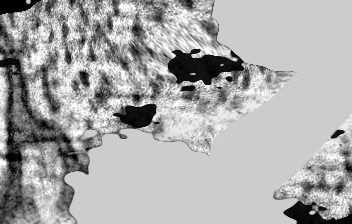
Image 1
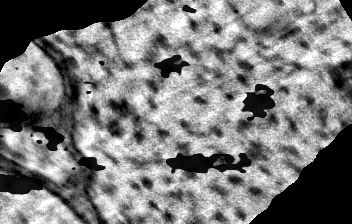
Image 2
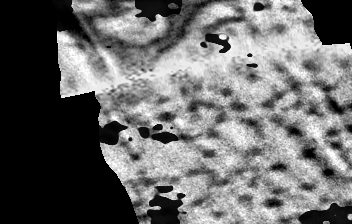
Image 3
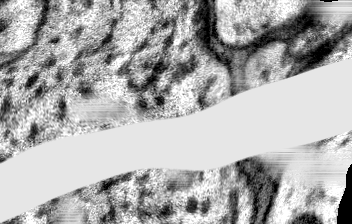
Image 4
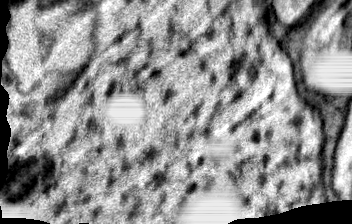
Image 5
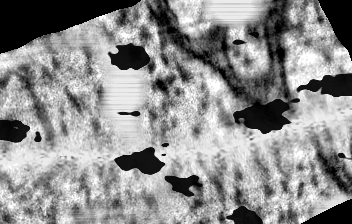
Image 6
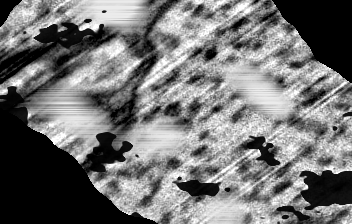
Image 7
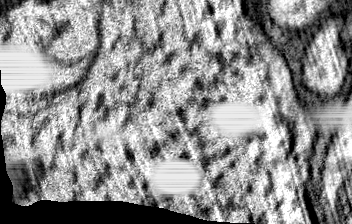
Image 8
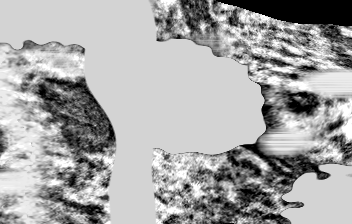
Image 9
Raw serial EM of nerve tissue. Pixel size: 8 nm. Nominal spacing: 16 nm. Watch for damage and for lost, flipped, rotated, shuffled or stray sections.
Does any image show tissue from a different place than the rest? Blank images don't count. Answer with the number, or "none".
9

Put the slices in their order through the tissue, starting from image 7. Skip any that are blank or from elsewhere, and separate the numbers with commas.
7, 2, 5, 1, 4, 3, 8, 6

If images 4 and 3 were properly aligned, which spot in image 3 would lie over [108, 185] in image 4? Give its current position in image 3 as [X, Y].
[290, 129]

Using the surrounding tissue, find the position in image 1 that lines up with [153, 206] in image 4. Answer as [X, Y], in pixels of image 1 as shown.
[98, 45]

